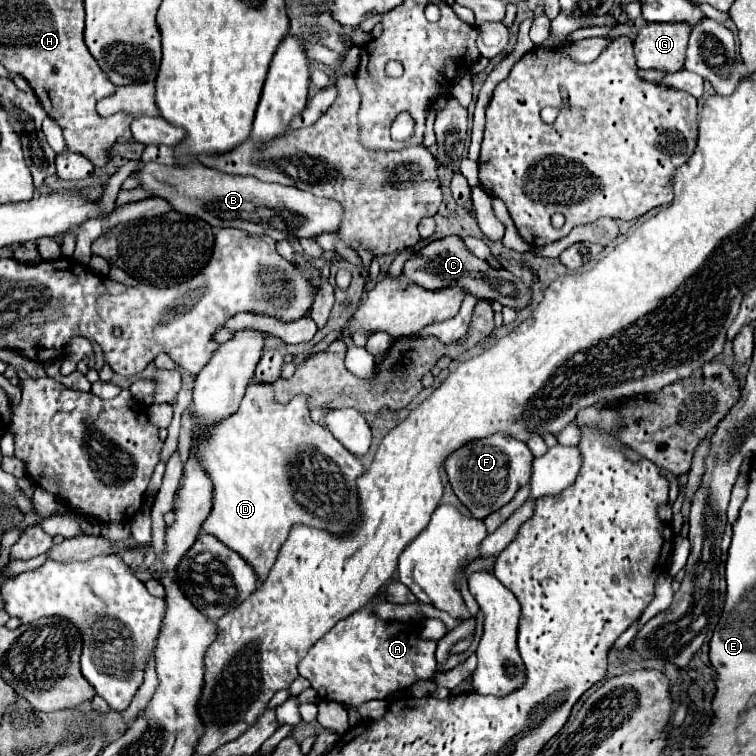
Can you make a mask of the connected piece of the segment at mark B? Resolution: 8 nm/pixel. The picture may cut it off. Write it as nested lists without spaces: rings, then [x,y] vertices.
[[[143,163],[131,177],[139,179],[141,189],[149,191],[153,197],[165,199],[171,209],[181,215],[199,217],[211,227],[237,227],[253,235],[269,235],[275,241],[335,233],[343,221],[343,207],[333,199],[317,197],[297,187],[263,183],[257,177],[229,175],[201,163],[193,163],[193,167]]]

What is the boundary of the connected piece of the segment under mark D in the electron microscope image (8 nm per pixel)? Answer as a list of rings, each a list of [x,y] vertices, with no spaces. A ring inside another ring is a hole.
[[[253,381],[233,415],[213,425],[195,423],[195,415],[189,419],[193,425],[189,453],[199,461],[213,483],[213,509],[203,521],[201,531],[215,535],[221,543],[241,553],[241,557],[251,563],[259,579],[263,579],[273,567],[291,525],[305,523],[331,533],[343,533],[357,519],[355,479],[365,469],[327,427],[311,421],[307,399],[295,397],[289,403],[279,403],[273,401],[271,383]]]

